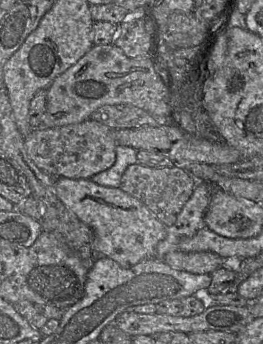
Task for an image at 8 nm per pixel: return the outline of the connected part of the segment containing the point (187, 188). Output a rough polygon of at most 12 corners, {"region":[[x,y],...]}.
{"region":[[175,165],[127,167],[119,188],[172,226],[197,180]]}

